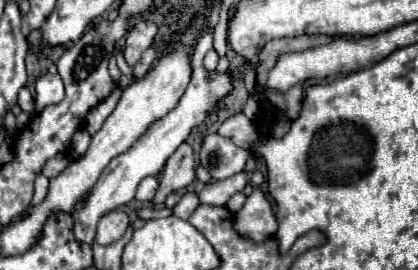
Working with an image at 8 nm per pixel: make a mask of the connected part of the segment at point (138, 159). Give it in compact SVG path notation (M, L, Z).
M206 35L198 41L194 55L192 55L192 65L194 65L194 73L192 73L192 81L188 85L188 89L184 91L180 103L162 119L158 119L156 123L152 123L146 131L144 137L140 137L134 147L130 147L130 151L114 157L108 167L102 171L100 179L96 181L96 185L90 189L90 195L86 197L86 203L82 209L74 209L72 211L72 219L74 219L74 237L80 243L92 245L94 237L96 237L96 225L100 221L100 217L104 217L106 213L130 203L134 199L136 187L138 183L146 177L146 175L158 175L164 167L164 163L168 161L168 157L186 141L186 137L190 135L192 127L200 125L210 109L214 109L222 97L226 97L232 89L232 75L228 73L210 73L204 69L202 65L202 57L206 55Z

